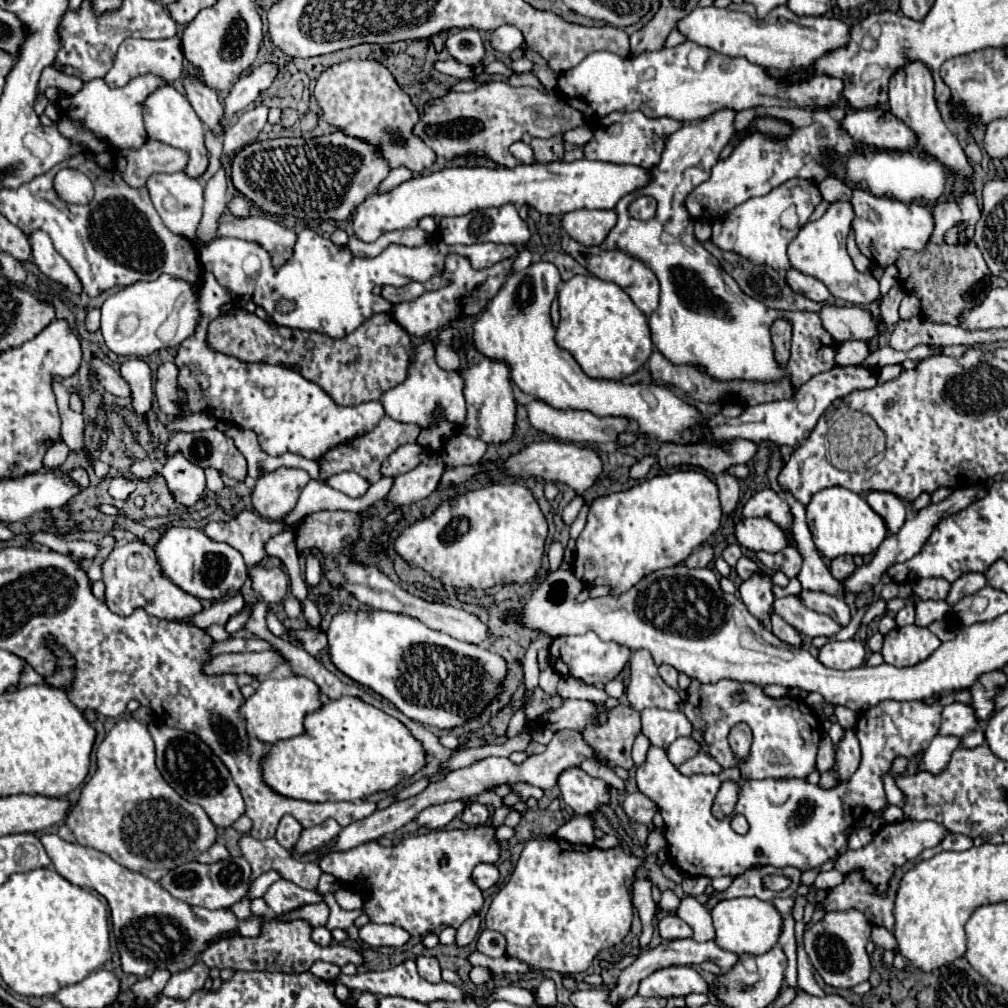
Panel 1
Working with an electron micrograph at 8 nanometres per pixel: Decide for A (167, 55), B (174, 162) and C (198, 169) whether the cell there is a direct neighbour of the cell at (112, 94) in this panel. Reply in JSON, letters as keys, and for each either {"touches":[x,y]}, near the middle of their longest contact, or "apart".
{"A":{"touches":[135,77]},"B":{"touches":[137,147]},"C":{"touches":[143,109]}}

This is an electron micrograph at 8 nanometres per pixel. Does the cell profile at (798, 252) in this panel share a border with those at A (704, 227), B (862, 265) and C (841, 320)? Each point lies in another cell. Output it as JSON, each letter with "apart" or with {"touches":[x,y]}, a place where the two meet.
{"A":"apart","B":{"touches":[852,259]},"C":{"touches":[856,304]}}

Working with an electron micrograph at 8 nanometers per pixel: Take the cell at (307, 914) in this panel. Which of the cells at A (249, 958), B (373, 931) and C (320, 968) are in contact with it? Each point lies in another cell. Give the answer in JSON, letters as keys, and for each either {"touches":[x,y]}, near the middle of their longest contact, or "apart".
{"A":{"touches":[299,918]},"B":"apart","C":"apart"}

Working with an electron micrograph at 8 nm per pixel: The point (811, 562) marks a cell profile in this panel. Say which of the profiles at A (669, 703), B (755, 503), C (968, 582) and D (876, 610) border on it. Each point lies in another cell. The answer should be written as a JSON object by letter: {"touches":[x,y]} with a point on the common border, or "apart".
{"A":"apart","B":{"touches":[792,520]},"C":"apart","D":"apart"}

